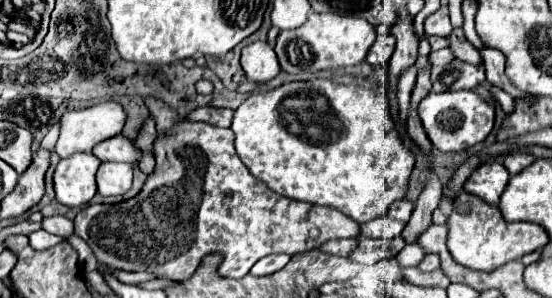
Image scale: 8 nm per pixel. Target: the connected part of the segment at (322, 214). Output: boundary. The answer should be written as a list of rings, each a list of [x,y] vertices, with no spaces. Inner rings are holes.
[[[146,96],[144,102],[154,116],[158,130],[158,138],[154,142],[154,156],[158,164],[154,174],[148,176],[142,192],[136,198],[120,204],[86,206],[74,220],[74,232],[88,242],[94,256],[98,258],[98,264],[128,272],[150,272],[156,278],[178,282],[190,278],[206,254],[220,252],[224,254],[224,262],[220,264],[218,272],[228,278],[242,278],[260,258],[272,252],[284,252],[292,256],[310,248],[320,248],[326,240],[332,238],[354,238],[360,234],[358,224],[336,208],[290,200],[264,188],[264,184],[250,174],[242,160],[238,160],[234,150],[234,132],[230,128],[226,130],[206,122],[186,120],[166,102],[154,100],[154,96]],[[230,194],[240,196],[240,204],[234,208],[224,204],[224,198]]]

